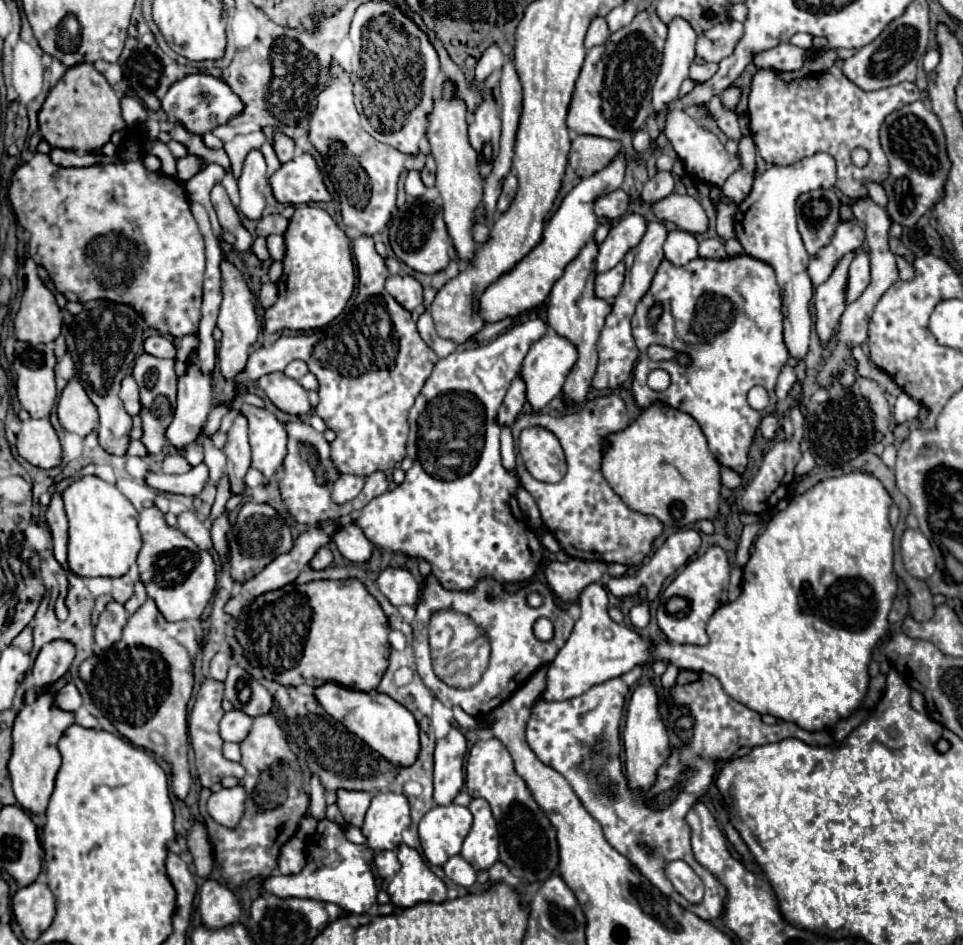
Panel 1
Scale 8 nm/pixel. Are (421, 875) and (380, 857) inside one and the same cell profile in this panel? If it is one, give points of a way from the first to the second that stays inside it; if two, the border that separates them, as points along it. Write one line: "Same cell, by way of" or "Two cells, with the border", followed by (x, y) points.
Two cells, with the border (387, 881), (392, 879), (392, 877), (395, 876), (395, 874), (397, 874), (398, 869), (401, 869), (397, 851)

